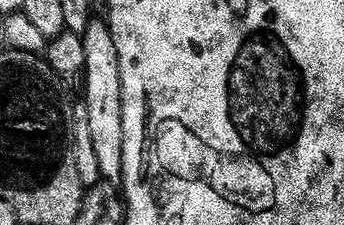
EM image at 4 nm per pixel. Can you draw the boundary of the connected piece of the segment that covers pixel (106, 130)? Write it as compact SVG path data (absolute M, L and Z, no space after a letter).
M93 18L92 24L82 37L86 49L86 69L82 76L84 83L84 99L82 106L88 110L88 132L94 145L94 154L98 156L100 178L104 183L119 184L124 178L124 130L122 129L122 77L118 65L118 49L114 45L112 31L103 18Z

